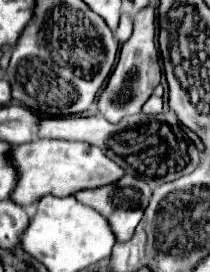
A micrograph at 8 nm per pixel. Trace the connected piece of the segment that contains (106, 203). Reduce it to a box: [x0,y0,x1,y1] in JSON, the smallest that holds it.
[74,175,152,241]

